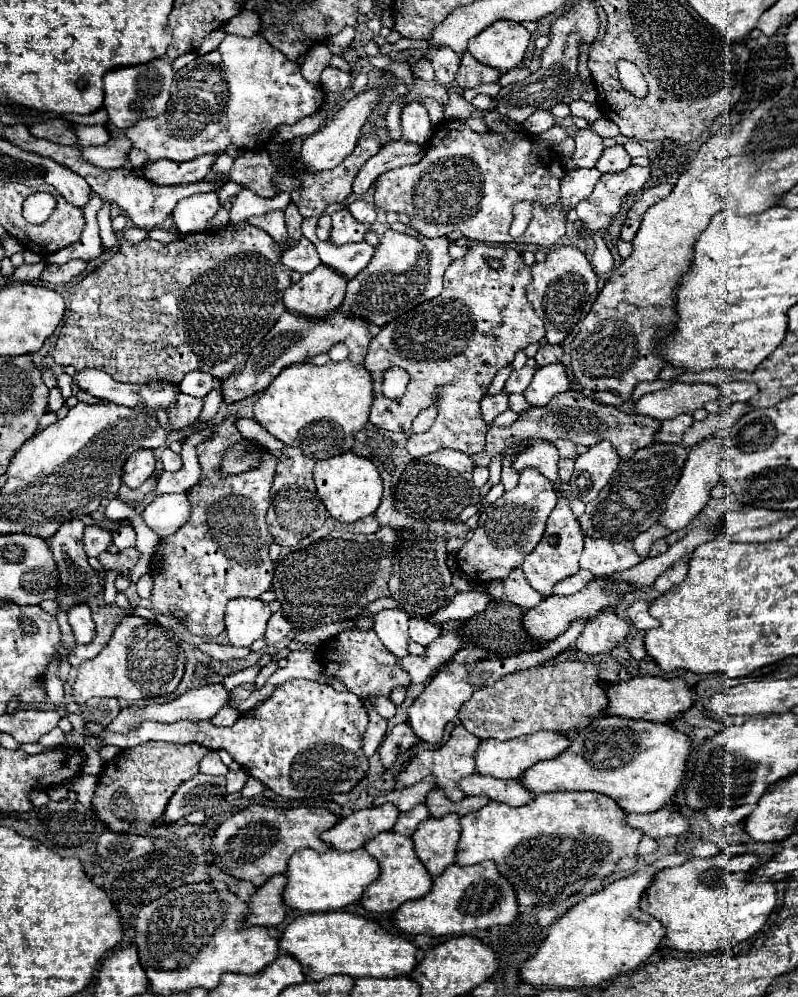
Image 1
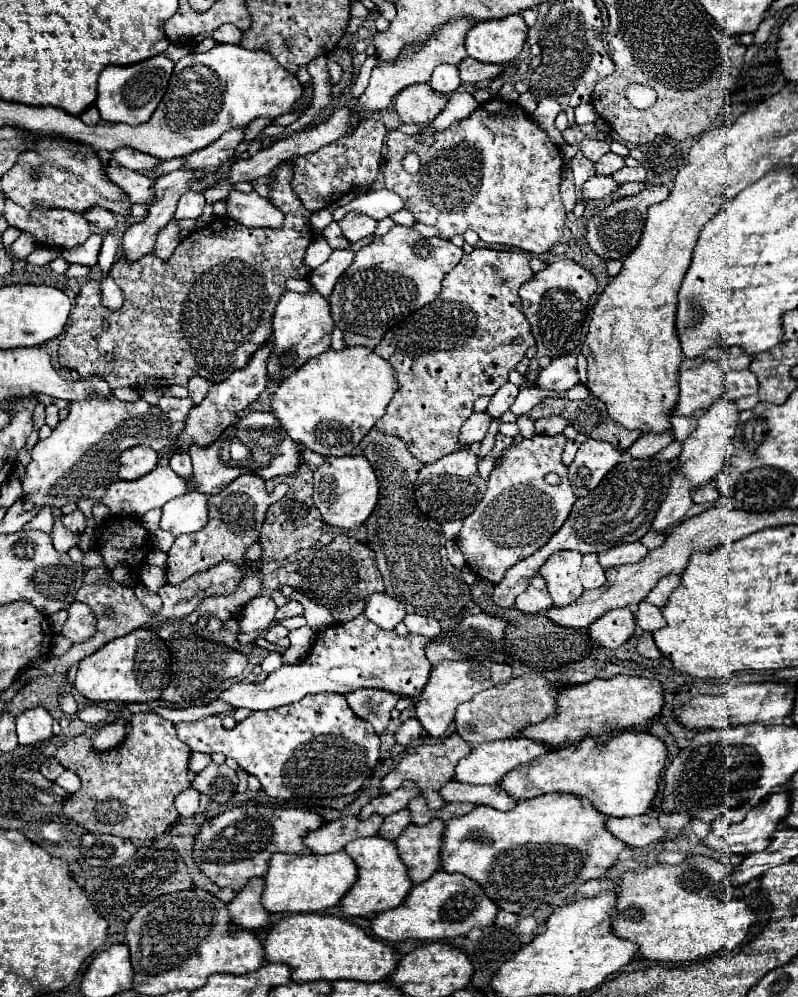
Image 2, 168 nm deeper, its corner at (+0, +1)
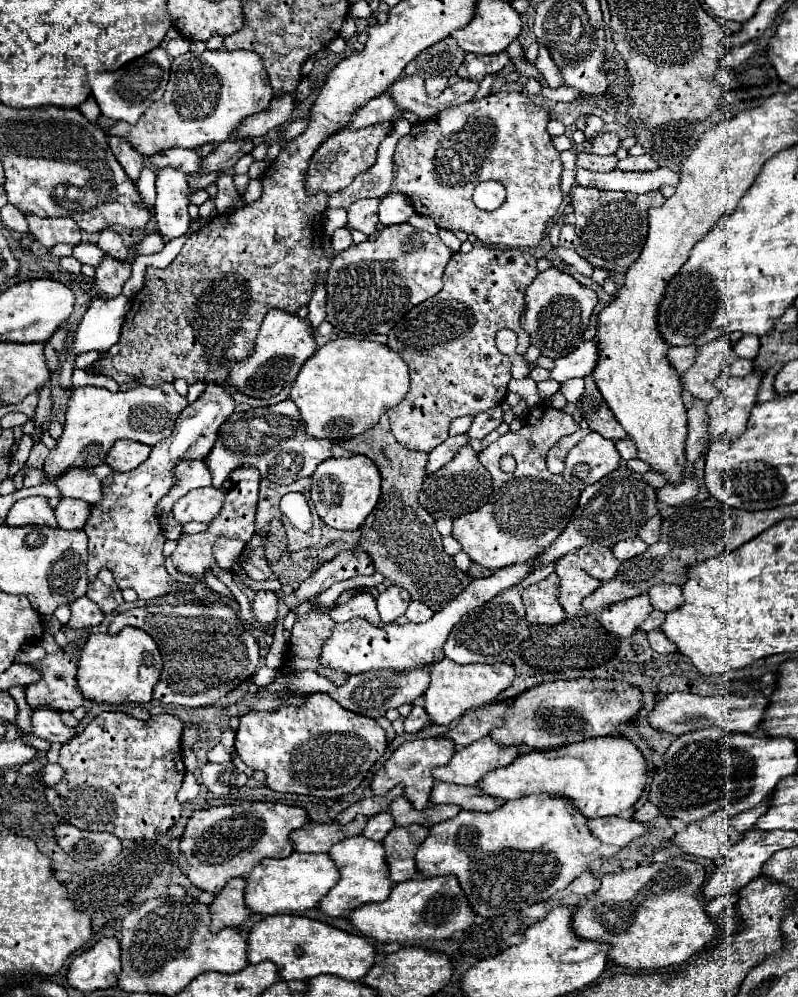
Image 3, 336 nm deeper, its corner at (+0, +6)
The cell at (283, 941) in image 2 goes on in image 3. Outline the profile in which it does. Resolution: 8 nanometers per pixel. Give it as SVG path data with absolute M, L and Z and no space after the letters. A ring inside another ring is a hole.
M268 915L254 923L248 933L248 963L272 961L284 981L308 981L316 975L338 975L360 981L374 965L374 947L362 935L352 935L326 923L298 915Z

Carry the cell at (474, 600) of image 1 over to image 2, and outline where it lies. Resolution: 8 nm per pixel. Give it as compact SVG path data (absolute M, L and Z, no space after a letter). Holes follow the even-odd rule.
M626 456L618 466L614 466L614 470L606 474L606 478L598 484L598 488L594 488L588 496L576 500L558 534L554 534L554 538L550 538L550 542L542 546L542 550L534 552L534 556L518 562L516 566L510 568L510 572L506 572L506 578L494 586L492 602L500 608L512 608L516 596L526 590L528 578L538 574L538 568L556 550L576 550L580 554L588 554L588 552L604 552L608 548L626 542L638 542L650 530L656 512L666 500L670 482L672 482L672 466L668 460L658 458L644 460Z

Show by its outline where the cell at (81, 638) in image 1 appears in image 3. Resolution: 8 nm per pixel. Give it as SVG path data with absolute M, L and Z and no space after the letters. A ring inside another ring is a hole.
M86 595L78 597L70 605L70 611L72 611L72 619L68 625L64 625L66 631L82 631L82 629L100 625L104 621L104 613L100 611L100 607Z

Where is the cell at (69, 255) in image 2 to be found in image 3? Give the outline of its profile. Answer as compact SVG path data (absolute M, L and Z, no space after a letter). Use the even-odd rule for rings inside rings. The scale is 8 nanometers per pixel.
M78 243L74 247L74 257L80 261L80 263L86 263L86 265L92 265L92 267L98 267L102 263L102 249L94 243Z

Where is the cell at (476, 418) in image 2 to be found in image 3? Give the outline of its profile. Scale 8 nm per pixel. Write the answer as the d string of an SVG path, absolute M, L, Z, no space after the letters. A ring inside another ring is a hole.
M458 435L458 437L448 437L442 445L432 449L428 455L428 463L426 463L426 475L436 473L442 465L452 461L452 457L460 451L460 447L464 447L468 443L470 443L468 435Z

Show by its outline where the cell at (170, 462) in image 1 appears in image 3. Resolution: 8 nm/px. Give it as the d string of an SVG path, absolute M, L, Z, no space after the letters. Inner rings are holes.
M180 461L176 465L176 485L170 489L170 493L158 503L158 515L166 517L174 505L174 501L178 501L182 495L186 495L192 489L198 487L208 487L212 483L212 475L208 471L206 461Z

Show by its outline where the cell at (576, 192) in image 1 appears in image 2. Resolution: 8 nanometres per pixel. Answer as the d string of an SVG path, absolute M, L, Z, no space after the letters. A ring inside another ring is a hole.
M592 176L582 184L580 198L584 198L584 200L604 200L616 188L618 188L618 184L612 180L612 176Z

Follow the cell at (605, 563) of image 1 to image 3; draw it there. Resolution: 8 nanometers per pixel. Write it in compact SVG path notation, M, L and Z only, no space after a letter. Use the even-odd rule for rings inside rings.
M634 537L634 539L624 539L624 541L618 541L614 547L612 547L612 553L618 561L628 561L640 553L644 553L648 549L648 545L640 539L640 537Z

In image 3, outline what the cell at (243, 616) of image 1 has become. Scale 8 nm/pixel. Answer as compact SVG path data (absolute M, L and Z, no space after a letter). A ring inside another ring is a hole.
M258 591L252 599L252 613L254 619L262 625L268 625L276 619L278 613L278 597L272 591Z

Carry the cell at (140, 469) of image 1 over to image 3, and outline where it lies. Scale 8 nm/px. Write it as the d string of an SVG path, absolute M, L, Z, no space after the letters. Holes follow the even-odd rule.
M116 441L108 453L106 463L114 469L114 471L132 471L134 467L138 467L140 463L144 463L150 455L148 445L138 443L138 441Z

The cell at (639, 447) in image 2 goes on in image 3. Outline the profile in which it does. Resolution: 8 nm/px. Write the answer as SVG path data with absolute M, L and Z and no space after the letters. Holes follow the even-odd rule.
M620 439L620 441L616 441L616 449L618 449L618 453L620 453L620 457L624 461L636 457L636 445L634 445L632 439Z

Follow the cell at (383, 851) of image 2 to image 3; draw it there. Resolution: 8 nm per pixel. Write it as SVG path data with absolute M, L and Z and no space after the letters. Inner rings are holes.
M356 835L356 837L348 837L344 841L334 843L334 847L330 849L328 855L330 855L330 859L334 859L334 863L340 871L340 879L328 891L328 895L324 895L322 901L318 903L318 909L324 915L328 915L328 917L348 917L358 905L372 903L372 901L386 901L394 883L388 877L388 865L384 861L382 843L370 841L364 835Z

